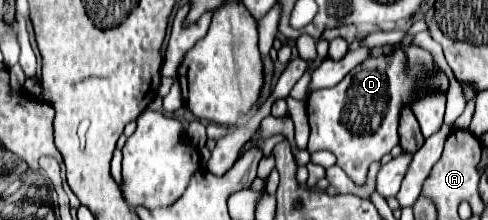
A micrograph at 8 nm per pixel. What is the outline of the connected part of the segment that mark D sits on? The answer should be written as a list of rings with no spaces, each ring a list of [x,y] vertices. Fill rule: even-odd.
[[[423,20],[413,22],[407,34],[401,38],[399,46],[391,54],[367,56],[359,66],[355,66],[339,84],[333,88],[315,90],[311,94],[311,112],[307,102],[307,114],[311,120],[309,152],[331,150],[337,158],[339,168],[343,168],[351,180],[357,184],[365,182],[365,174],[371,162],[379,162],[385,154],[397,146],[397,122],[405,106],[411,106],[421,92],[447,92],[449,78],[437,66],[425,78],[407,74],[407,48],[413,44],[413,36],[427,30]]]

